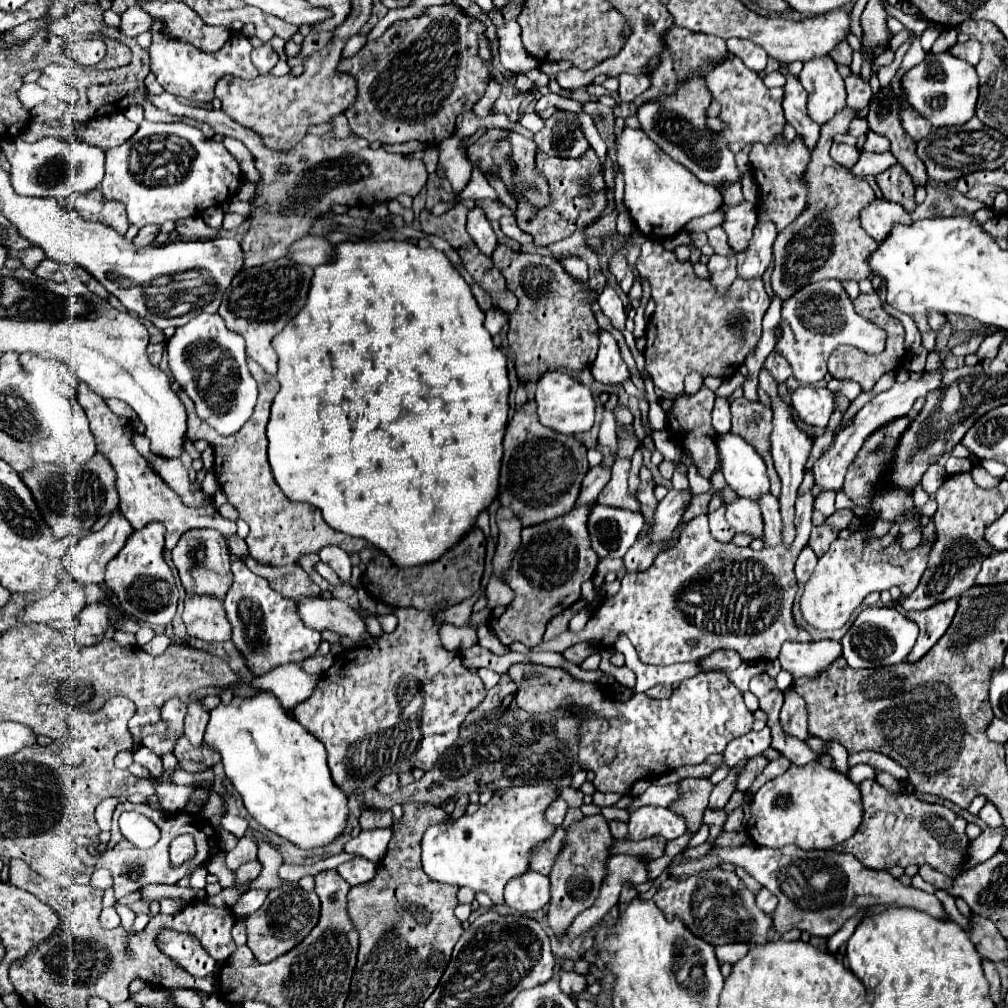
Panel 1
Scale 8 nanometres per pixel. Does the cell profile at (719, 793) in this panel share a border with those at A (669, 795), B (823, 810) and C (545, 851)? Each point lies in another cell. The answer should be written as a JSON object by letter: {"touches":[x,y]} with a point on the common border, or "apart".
{"A":"apart","B":"apart","C":"apart"}

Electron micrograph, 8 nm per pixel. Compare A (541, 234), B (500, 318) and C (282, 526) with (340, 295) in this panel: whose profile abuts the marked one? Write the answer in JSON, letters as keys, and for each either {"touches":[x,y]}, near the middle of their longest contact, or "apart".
{"A":"apart","B":{"touches":[486,327]},"C":{"touches":[298,501]}}

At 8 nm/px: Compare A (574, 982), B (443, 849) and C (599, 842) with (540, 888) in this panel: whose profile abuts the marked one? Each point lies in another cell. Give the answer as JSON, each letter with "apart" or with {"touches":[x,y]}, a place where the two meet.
{"A":"apart","B":{"touches":[508,882]},"C":{"touches":[549,888]}}

